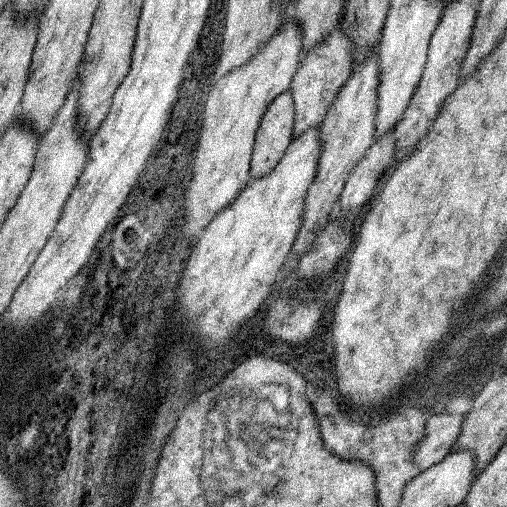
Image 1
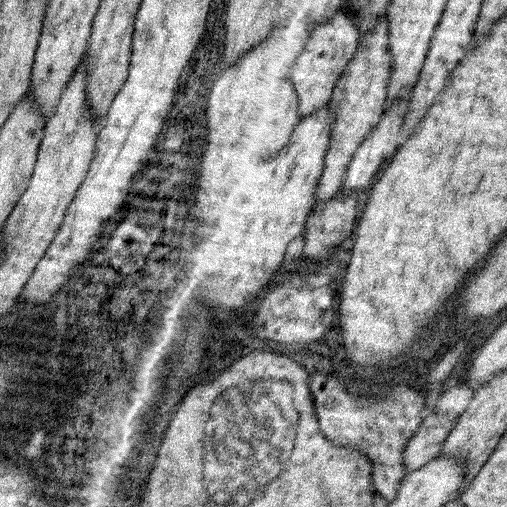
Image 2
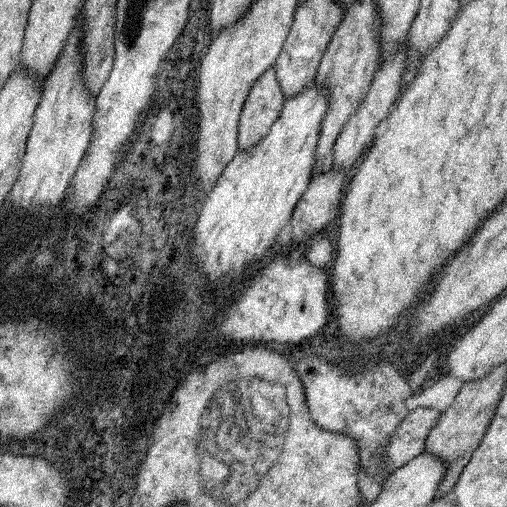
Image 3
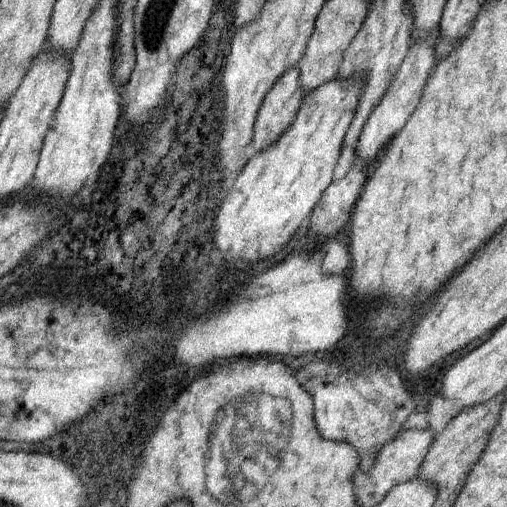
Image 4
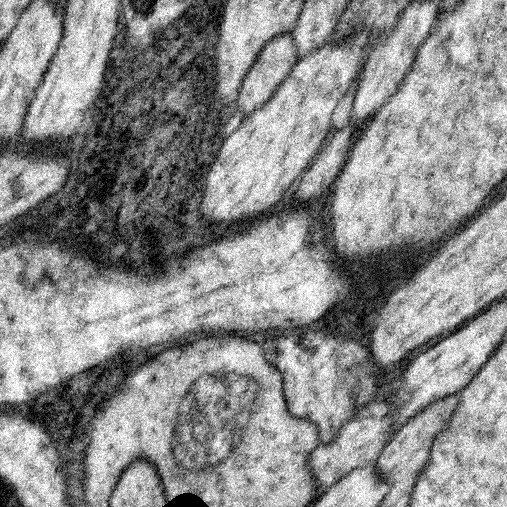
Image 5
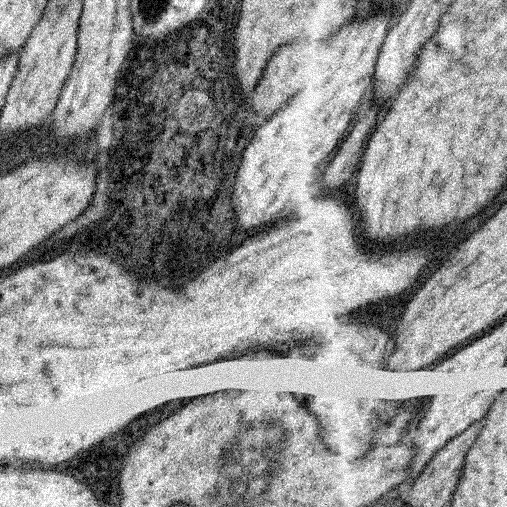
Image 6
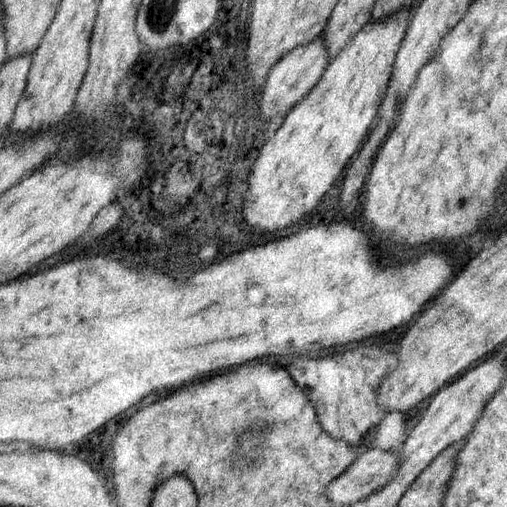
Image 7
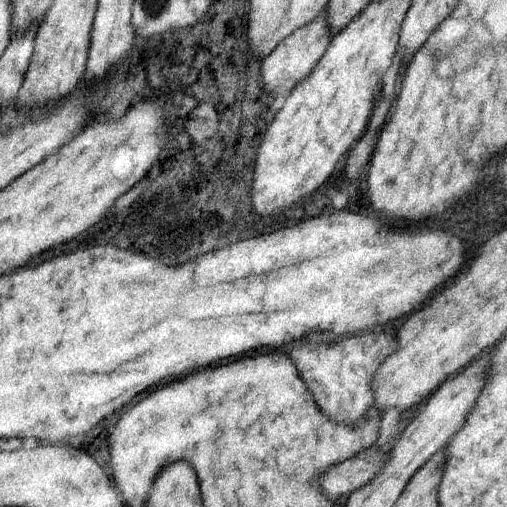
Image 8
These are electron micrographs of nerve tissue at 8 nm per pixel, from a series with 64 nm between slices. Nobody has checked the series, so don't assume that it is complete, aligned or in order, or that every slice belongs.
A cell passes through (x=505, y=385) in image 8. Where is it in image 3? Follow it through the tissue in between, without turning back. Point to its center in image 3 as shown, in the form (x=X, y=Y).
(x=505, y=491)

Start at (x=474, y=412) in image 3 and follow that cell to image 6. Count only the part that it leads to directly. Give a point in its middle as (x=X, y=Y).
(x=431, y=493)

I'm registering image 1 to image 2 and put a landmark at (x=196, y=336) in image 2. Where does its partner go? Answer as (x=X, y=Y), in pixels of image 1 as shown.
(x=194, y=342)

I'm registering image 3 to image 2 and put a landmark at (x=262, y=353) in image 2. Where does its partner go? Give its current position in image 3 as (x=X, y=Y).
(x=252, y=350)

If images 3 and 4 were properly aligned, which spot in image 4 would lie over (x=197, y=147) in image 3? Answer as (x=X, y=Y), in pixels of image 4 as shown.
(x=212, y=154)

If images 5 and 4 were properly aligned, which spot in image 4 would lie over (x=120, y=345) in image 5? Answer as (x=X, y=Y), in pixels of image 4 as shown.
(x=150, y=376)

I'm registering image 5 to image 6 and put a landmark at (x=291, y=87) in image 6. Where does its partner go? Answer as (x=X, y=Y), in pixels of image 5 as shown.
(x=276, y=73)

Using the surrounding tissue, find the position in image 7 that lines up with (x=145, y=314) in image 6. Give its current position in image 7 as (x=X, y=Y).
(x=147, y=321)

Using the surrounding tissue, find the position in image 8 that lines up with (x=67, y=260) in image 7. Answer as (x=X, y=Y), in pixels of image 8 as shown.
(x=65, y=256)

